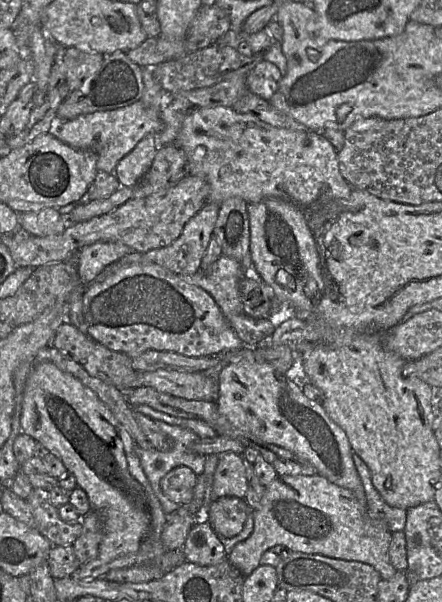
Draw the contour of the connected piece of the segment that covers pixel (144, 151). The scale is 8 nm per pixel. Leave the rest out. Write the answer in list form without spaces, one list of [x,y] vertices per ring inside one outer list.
[[[158,133],[146,135],[118,162],[114,174],[121,186],[133,187],[149,170],[156,151],[160,148],[157,135]]]

